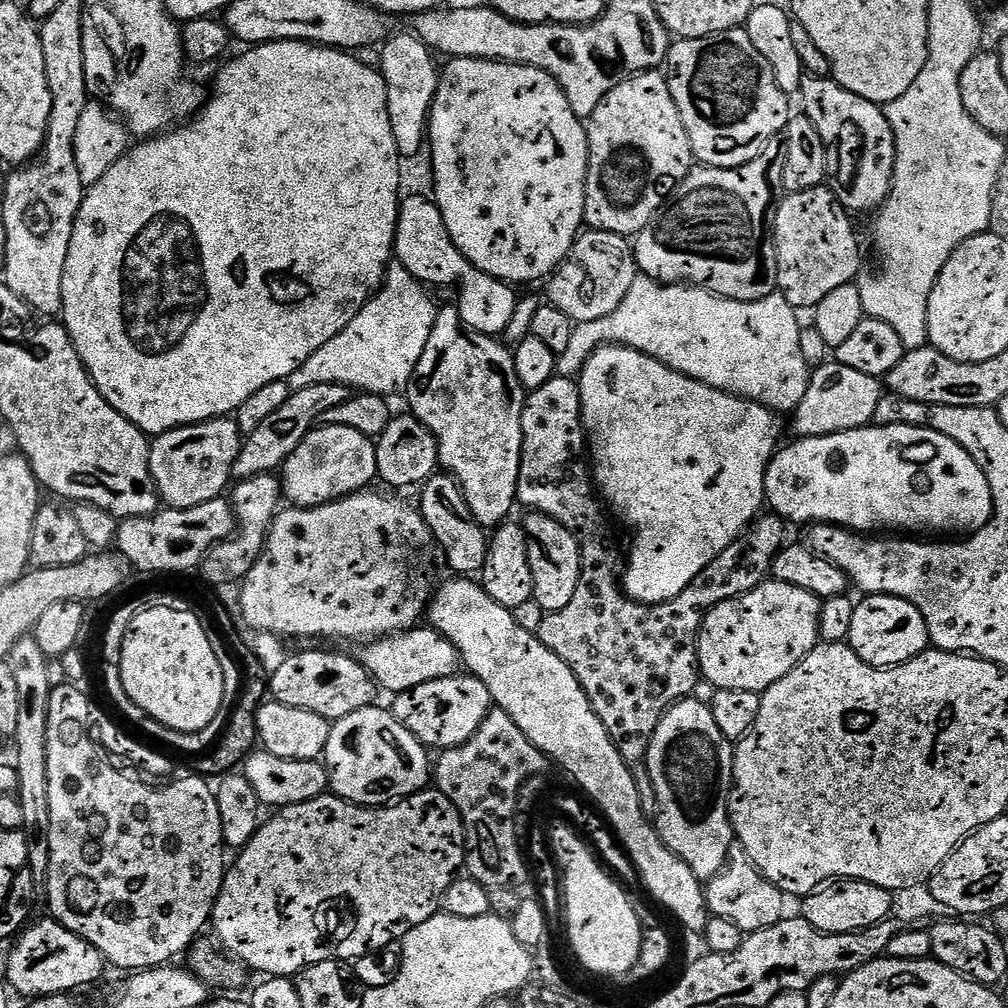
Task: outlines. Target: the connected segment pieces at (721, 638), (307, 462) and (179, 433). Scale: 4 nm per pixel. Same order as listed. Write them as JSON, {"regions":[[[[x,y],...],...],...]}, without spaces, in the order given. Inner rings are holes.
{"regions":[[[[768,578],[754,590],[707,609],[698,645],[703,679],[718,690],[729,688],[763,694],[821,643],[821,603],[821,597],[804,588]]],[[[317,426],[306,434],[298,450],[288,456],[282,465],[283,495],[293,505],[301,508],[317,508],[365,491],[371,480],[377,479],[376,446],[373,437],[358,434],[350,426]],[[284,472],[284,474],[283,474]]],[[[232,418],[204,420],[201,424],[187,424],[185,428],[163,432],[151,441],[148,450],[156,493],[170,508],[202,506],[202,502],[221,499],[233,483],[241,447],[242,433]]]]}

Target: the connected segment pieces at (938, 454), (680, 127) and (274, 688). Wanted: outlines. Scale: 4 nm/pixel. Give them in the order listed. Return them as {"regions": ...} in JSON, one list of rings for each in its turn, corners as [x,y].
{"regions":[[[[882,424],[879,426],[869,426],[867,428],[855,428],[845,432],[835,432],[825,436],[805,436],[795,441],[789,448],[781,447],[772,461],[768,464],[768,473],[764,483],[764,494],[766,504],[775,515],[785,522],[793,520],[796,524],[811,525],[813,522],[821,524],[835,524],[841,528],[850,528],[853,532],[861,534],[872,534],[876,528],[905,528],[905,533],[920,534],[916,532],[960,532],[956,534],[971,534],[980,528],[985,528],[992,517],[992,495],[990,494],[990,482],[986,474],[970,458],[970,454],[958,442],[946,438],[933,428],[920,428],[917,424]]],[[[644,70],[614,86],[587,117],[588,181],[584,203],[584,223],[594,231],[608,231],[623,238],[635,238],[665,207],[664,195],[675,189],[694,170],[692,143],[686,134],[682,114],[674,102],[668,76],[660,70]]],[[[296,652],[270,672],[270,696],[282,706],[310,710],[330,722],[354,714],[354,710],[371,708],[377,703],[378,685],[361,666],[359,659],[339,656],[336,652]]]]}

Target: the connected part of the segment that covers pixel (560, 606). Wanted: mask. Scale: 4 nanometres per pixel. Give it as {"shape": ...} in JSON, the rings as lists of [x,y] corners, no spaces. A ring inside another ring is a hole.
{"shape":[[[528,514],[528,517],[522,520],[522,527],[532,543],[530,564],[534,598],[544,608],[545,613],[561,612],[566,606],[570,606],[570,600],[578,590],[582,567],[581,541],[565,525],[543,514]]]}

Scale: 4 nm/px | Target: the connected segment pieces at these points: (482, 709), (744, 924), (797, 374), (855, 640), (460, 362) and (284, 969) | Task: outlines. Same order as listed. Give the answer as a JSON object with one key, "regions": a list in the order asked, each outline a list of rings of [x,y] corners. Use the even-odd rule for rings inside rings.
{"regions":[[[[457,674],[450,678],[438,678],[434,682],[422,682],[422,686],[412,692],[399,693],[393,700],[396,701],[390,704],[390,711],[399,724],[410,729],[421,744],[432,750],[461,748],[467,740],[474,738],[482,722],[494,708],[490,690],[478,677],[471,674]]],[[[729,863],[717,876],[707,881],[704,888],[704,901],[708,904],[708,911],[713,917],[729,920],[736,924],[742,933],[751,934],[758,930],[766,930],[785,919],[786,896],[756,869],[755,864],[743,863]]],[[[638,278],[625,300],[612,314],[592,322],[576,324],[566,350],[558,354],[556,370],[561,376],[579,377],[584,363],[599,348],[603,348],[605,344],[623,344],[626,348],[637,348],[647,356],[652,356],[704,384],[721,388],[724,392],[732,392],[736,396],[745,396],[748,400],[756,400],[767,408],[781,413],[784,411],[786,414],[802,402],[810,379],[810,367],[803,358],[802,347],[799,346],[802,324],[801,321],[796,321],[796,316],[797,309],[792,307],[783,294],[773,294],[754,302],[742,302],[717,296],[707,288],[661,284],[658,280]]],[[[865,595],[857,603],[854,622],[850,622],[847,643],[875,668],[895,668],[929,651],[928,627],[920,611],[908,600],[897,596]]],[[[441,307],[436,313],[430,342],[426,342],[426,350],[422,350],[422,358],[406,392],[411,415],[418,417],[435,434],[441,465],[456,477],[461,492],[468,499],[467,511],[488,530],[505,523],[511,517],[508,515],[512,507],[517,507],[516,487],[524,453],[522,418],[526,389],[516,373],[513,349],[500,343],[504,342],[466,326],[459,307]]],[[[438,790],[415,792],[395,804],[379,808],[366,808],[363,804],[352,804],[335,794],[325,794],[310,802],[295,804],[289,808],[281,808],[275,813],[273,820],[265,819],[259,825],[253,838],[247,845],[239,849],[236,861],[224,873],[224,881],[212,908],[211,927],[216,927],[215,939],[222,945],[229,957],[235,958],[253,973],[264,972],[265,977],[295,977],[304,968],[327,960],[343,960],[355,962],[363,956],[379,951],[390,943],[403,941],[404,935],[426,922],[441,911],[446,890],[457,879],[458,873],[466,864],[466,841],[464,838],[464,819],[460,812]]]]}

